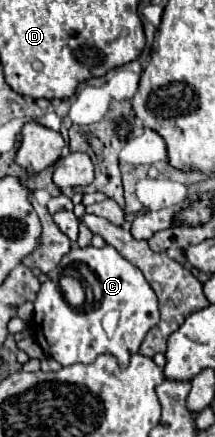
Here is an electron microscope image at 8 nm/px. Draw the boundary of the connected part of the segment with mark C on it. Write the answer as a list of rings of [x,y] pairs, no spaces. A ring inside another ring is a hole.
[[[73,247],[53,273],[49,273],[49,279],[41,283],[41,289],[35,299],[35,313],[33,313],[33,337],[41,345],[41,349],[59,361],[61,365],[73,365],[73,363],[93,363],[97,355],[111,353],[119,359],[121,367],[129,365],[129,357],[139,351],[139,345],[145,337],[145,333],[157,325],[159,321],[159,309],[157,309],[157,295],[145,281],[143,273],[131,265],[127,259],[123,259],[115,247]],[[73,277],[83,293],[85,299],[79,305],[71,305],[65,295],[61,293],[61,279]],[[109,311],[119,311],[119,323],[115,331],[109,335],[103,329],[103,317]]]

